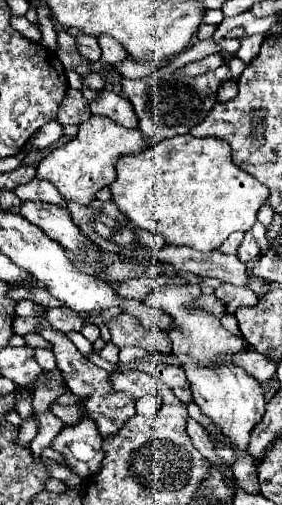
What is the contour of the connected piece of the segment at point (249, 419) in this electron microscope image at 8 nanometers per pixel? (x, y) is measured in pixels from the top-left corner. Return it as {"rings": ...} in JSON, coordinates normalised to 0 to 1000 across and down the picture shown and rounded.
{"rings":[[[560,566],[518,590],[511,602],[546,610],[553,618],[596,622],[610,642],[596,646],[596,665],[610,669],[610,697],[645,713],[645,729],[674,756],[681,788],[709,804],[716,820],[730,820],[759,840],[787,848],[787,859],[809,879],[759,875],[759,891],[787,903],[809,919],[823,919],[830,899],[844,891],[872,895],[872,879],[887,871],[887,855],[915,832],[929,832],[936,816],[936,784],[922,756],[901,752],[865,729],[837,725],[830,717],[801,713],[801,705],[830,705],[844,697],[887,693],[887,681],[830,657],[809,657],[780,634],[688,598],[709,586],[709,566]]]}

